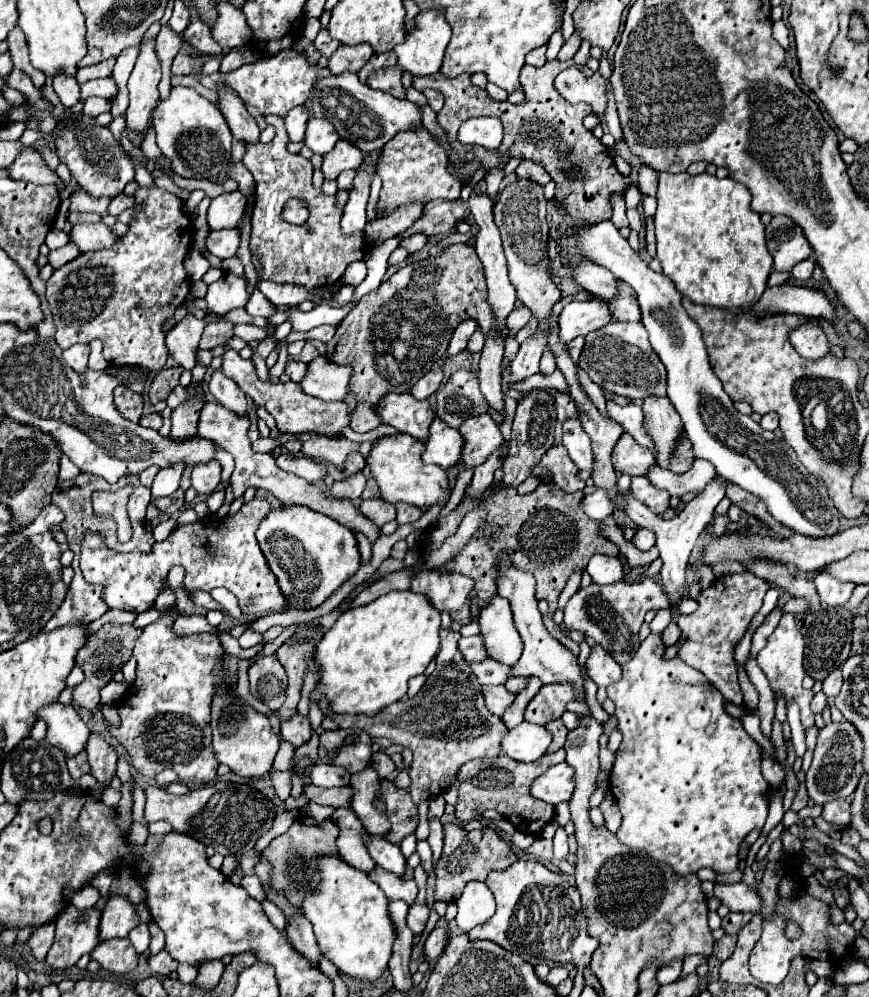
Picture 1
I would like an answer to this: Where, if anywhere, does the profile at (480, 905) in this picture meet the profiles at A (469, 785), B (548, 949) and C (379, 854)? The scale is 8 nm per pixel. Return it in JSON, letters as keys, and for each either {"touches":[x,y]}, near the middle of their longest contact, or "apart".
{"A":"apart","B":{"touches":[493,911]},"C":"apart"}

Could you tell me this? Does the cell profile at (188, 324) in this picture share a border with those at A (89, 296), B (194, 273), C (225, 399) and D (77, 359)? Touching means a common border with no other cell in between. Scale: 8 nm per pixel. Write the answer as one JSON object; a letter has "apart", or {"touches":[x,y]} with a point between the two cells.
{"A":{"touches":[165,345]},"B":"apart","C":"apart","D":"apart"}

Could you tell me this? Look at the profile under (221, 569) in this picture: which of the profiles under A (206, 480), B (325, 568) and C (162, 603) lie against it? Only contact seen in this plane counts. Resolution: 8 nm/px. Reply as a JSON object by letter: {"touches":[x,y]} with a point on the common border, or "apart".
{"A":"apart","B":{"touches":[266,560]},"C":{"touches":[158,594]}}

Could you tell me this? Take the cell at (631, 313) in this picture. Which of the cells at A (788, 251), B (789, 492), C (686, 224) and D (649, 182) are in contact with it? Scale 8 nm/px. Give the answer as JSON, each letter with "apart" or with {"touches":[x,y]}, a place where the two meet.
{"A":"apart","B":{"touches":[636,297]},"C":"apart","D":"apart"}

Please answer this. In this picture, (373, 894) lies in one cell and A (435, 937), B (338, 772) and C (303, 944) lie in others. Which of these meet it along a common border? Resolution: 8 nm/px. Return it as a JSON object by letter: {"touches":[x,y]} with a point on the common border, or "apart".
{"A":"apart","B":"apart","C":{"touches":[314,933]}}

